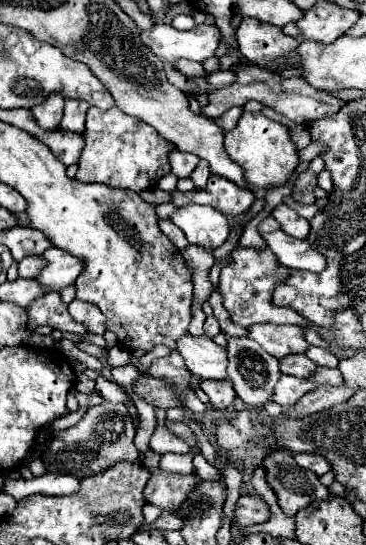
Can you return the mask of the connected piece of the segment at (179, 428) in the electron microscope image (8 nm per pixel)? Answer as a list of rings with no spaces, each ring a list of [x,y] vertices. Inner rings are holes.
[[[165,419],[165,424],[170,431],[188,443],[190,447],[198,448],[193,431],[184,423],[171,423]]]

